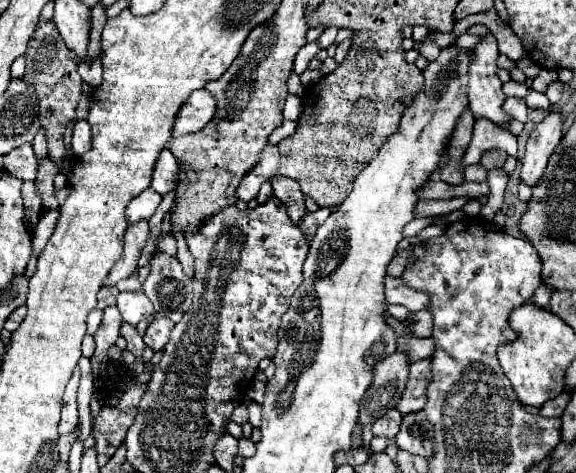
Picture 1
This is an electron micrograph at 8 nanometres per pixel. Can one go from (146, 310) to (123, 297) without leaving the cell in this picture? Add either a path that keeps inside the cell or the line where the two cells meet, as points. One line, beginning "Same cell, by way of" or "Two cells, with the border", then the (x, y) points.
Same cell, by way of (135, 304)

